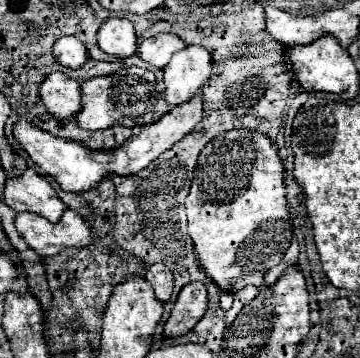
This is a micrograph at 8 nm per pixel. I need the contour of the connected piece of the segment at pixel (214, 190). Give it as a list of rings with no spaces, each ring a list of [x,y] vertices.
[[[233,130],[213,138],[199,154],[199,162],[193,174],[193,184],[189,196],[185,198],[189,236],[193,238],[199,264],[207,276],[225,292],[237,292],[245,286],[265,286],[265,272],[277,266],[287,252],[293,226],[285,202],[285,182],[283,164],[277,150],[265,134],[251,130]]]

